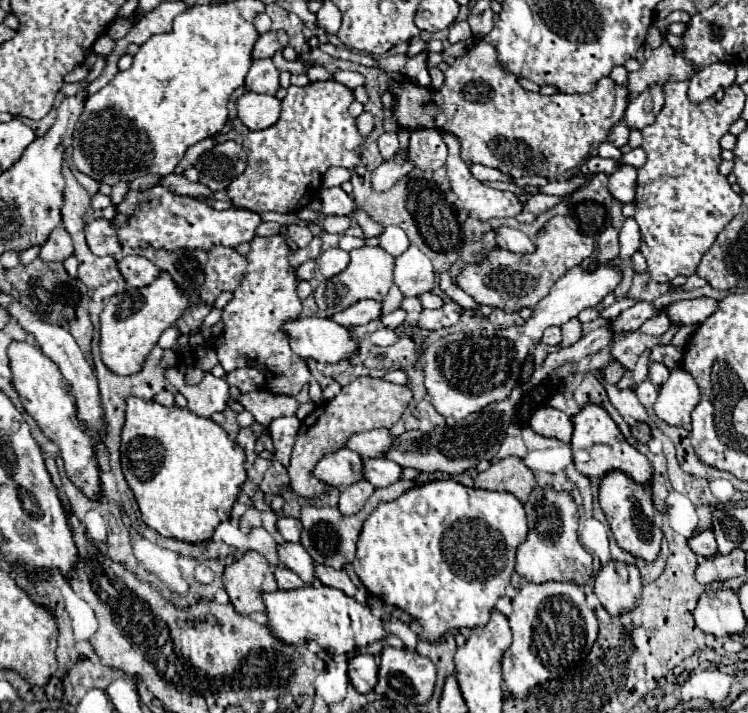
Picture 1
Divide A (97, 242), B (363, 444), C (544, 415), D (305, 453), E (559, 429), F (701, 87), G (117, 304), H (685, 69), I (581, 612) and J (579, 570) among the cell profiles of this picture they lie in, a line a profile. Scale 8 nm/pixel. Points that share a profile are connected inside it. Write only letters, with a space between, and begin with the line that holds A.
A
B
C E
D
F
G
H
I
J

